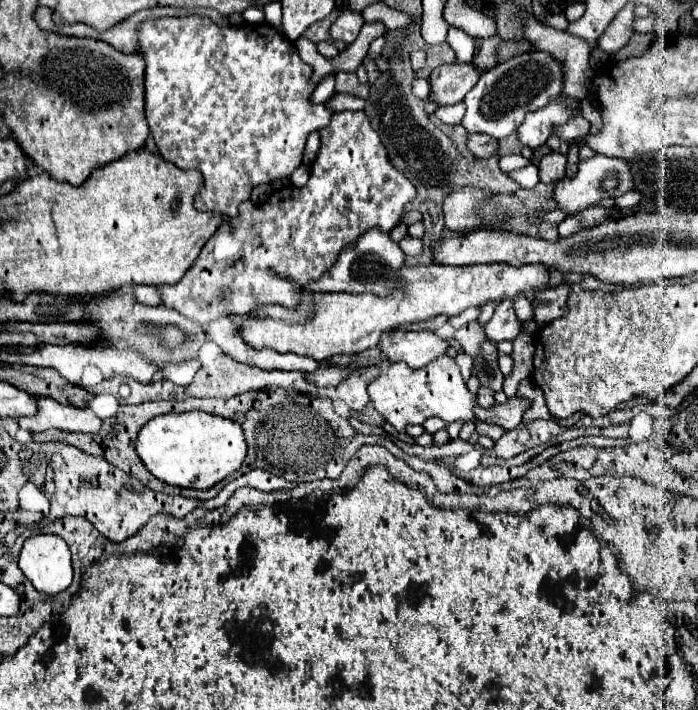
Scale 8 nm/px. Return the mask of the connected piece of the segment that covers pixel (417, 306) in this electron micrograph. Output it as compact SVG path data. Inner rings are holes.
M419 265L419 267L403 267L401 269L401 277L407 281L407 289L405 291L395 291L389 297L377 297L373 293L359 293L359 295L349 295L349 293L337 293L337 295L329 295L329 293L321 293L317 305L315 305L315 315L307 325L289 325L289 323L281 323L281 321L271 321L271 319L249 319L249 317L233 317L235 321L243 323L245 329L241 329L241 337L245 339L247 345L255 347L255 349L263 349L263 347L271 347L279 353L297 353L297 355L305 355L305 357L313 357L315 361L321 359L329 359L333 355L355 355L361 353L365 349L371 349L379 343L379 337L383 331L389 329L397 329L401 325L407 323L417 323L417 321L425 321L431 319L435 315L459 315L461 311L469 309L469 307L477 307L477 305L485 305L487 301L497 301L501 303L503 299L515 299L521 293L531 291L535 295L535 291L543 291L547 287L551 287L549 283L549 269L541 267L541 265L523 265L523 267L505 267L505 265L467 265L467 267L449 267L449 265Z

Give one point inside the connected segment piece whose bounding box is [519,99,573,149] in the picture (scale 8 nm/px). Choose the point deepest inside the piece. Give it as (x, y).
(538, 125)

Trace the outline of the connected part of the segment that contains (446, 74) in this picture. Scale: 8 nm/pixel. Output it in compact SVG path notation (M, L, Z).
M451 63L441 65L431 73L431 101L437 101L439 105L453 105L463 101L467 91L477 83L483 69L467 63Z

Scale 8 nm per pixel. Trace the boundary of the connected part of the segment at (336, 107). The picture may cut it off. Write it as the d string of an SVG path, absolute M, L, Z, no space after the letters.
M337 93L337 95L333 95L333 99L329 101L329 107L333 107L333 111L345 111L345 109L359 111L359 109L365 107L365 99L353 97L353 95L347 95L347 93Z

